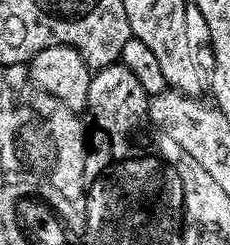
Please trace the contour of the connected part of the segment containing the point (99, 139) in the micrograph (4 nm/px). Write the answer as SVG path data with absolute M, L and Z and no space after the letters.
M116 62L98 69L91 77L87 97L86 113L90 114L93 128L89 130L89 149L85 158L85 180L91 184L112 162L118 150L129 142L133 132L147 119L150 95L137 77L123 63Z

